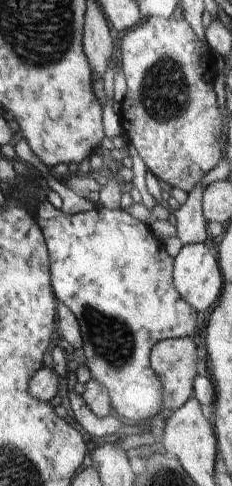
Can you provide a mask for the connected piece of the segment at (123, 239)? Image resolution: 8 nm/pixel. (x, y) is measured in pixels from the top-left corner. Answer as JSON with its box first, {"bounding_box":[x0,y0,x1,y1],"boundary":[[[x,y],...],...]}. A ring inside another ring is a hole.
{"bounding_box":[30,200,201,423],"boundary":[[[47,200],[39,205],[37,210],[34,210],[32,213],[30,212],[30,215],[36,219],[36,223],[40,226],[40,231],[42,231],[42,235],[44,235],[46,240],[50,262],[50,285],[52,286],[52,295],[54,295],[54,299],[56,299],[58,304],[62,303],[62,305],[66,305],[78,320],[83,339],[84,365],[90,369],[91,377],[96,379],[98,383],[102,383],[102,387],[108,391],[110,403],[112,407],[114,407],[114,411],[116,411],[120,417],[124,417],[124,419],[128,419],[128,421],[144,423],[146,419],[160,414],[162,412],[162,385],[160,385],[158,375],[156,375],[154,370],[150,367],[149,357],[152,347],[154,347],[155,343],[162,340],[180,339],[183,337],[196,338],[201,335],[201,332],[197,329],[198,315],[196,309],[186,300],[182,299],[182,296],[174,287],[174,258],[166,252],[163,241],[154,235],[148,223],[143,223],[135,219],[122,208],[111,210],[100,203],[96,203],[94,209],[90,211],[66,215],[66,213],[62,213],[61,210],[56,209]]]}

